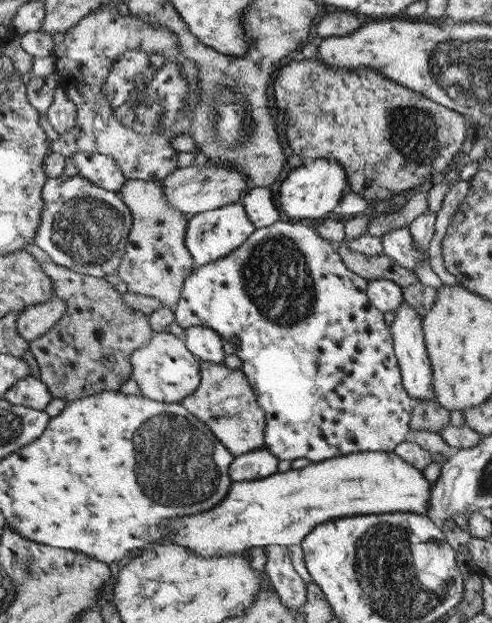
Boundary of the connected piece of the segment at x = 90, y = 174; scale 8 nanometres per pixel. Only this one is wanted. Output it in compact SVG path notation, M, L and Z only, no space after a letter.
M78 153L71 156L70 160L74 162L74 166L78 169L79 176L84 177L99 189L120 192L127 181L116 162L106 155Z

